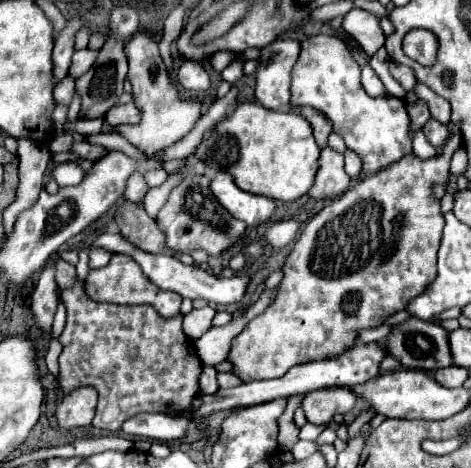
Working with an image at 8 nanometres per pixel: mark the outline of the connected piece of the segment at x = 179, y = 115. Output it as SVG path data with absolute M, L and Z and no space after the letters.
M140 28L132 34L132 38L124 44L124 54L128 58L130 70L128 80L134 90L134 102L142 110L142 122L138 126L116 126L116 132L122 134L130 144L134 144L140 152L154 156L156 152L172 146L180 138L184 138L200 118L200 102L180 100L178 90L166 74L166 66L158 52L158 42L154 40L152 28Z

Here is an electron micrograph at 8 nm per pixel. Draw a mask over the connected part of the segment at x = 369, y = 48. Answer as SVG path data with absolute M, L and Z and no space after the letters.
M354 8L352 12L348 12L344 16L342 28L360 42L360 46L368 56L374 56L384 46L386 36L380 28L380 20L366 10Z

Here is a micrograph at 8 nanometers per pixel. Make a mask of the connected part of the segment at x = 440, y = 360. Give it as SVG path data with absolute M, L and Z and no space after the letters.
M410 318L408 322L394 326L392 334L384 340L390 356L398 358L400 364L404 368L412 368L412 370L438 370L444 366L452 366L452 354L448 354L448 330L444 330L442 326L434 324L434 322L424 322L420 318Z

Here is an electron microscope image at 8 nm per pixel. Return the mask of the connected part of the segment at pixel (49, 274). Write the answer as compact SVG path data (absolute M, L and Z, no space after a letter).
M54 264L46 266L40 272L36 288L32 292L32 314L34 314L34 320L46 332L52 328L52 320L54 320L56 306L58 306L58 284L54 280L54 272L56 272Z

